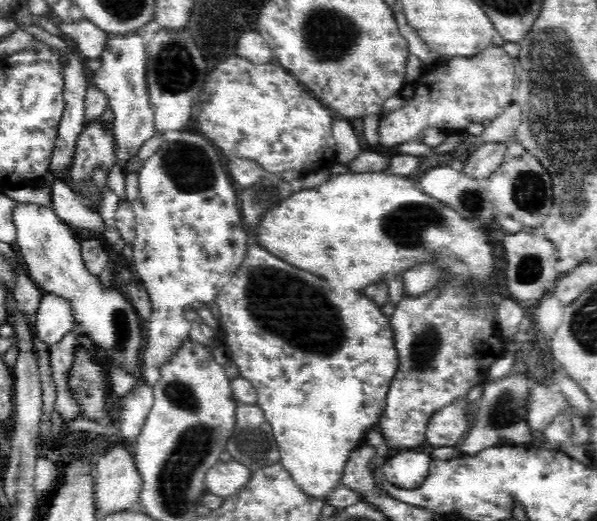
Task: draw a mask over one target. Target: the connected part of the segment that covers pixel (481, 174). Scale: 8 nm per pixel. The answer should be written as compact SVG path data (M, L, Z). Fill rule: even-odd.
M507 141L500 143L488 142L474 147L474 151L464 161L464 174L469 175L472 179L484 181L500 167L506 153L506 145Z

